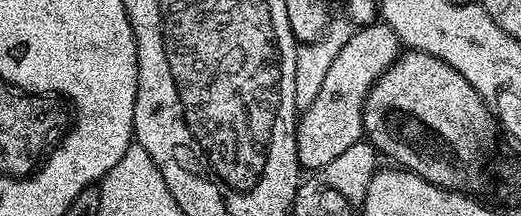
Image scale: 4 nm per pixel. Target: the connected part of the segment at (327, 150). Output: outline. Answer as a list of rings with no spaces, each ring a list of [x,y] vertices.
[[[385,23],[363,25],[351,32],[348,43],[340,47],[340,55],[332,59],[332,67],[328,67],[316,99],[297,118],[294,138],[298,144],[298,163],[303,170],[323,169],[336,155],[344,155],[348,147],[363,140],[362,108],[366,96],[382,72],[398,59],[399,52],[398,37]]]

